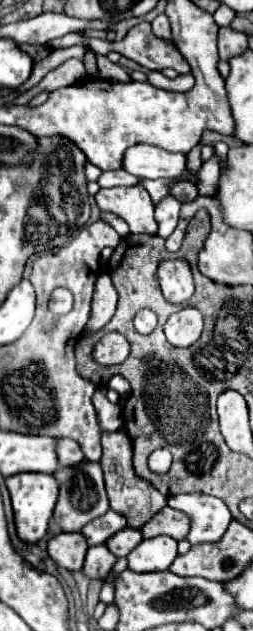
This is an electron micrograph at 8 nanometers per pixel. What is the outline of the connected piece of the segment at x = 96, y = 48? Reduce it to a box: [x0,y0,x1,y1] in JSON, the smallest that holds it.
[47,23,191,73]

